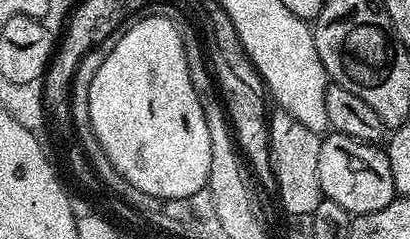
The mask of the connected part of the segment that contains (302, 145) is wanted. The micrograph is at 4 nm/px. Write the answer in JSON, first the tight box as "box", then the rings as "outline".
{"box":[269,107,323,217],"outline":[[[275,107],[269,117],[270,161],[276,178],[276,195],[287,217],[308,215],[308,210],[312,210],[312,206],[320,206],[323,199],[314,198],[314,188],[304,188],[310,186],[310,180],[314,180],[314,168],[320,168],[320,146],[323,137],[308,130],[304,122],[296,122],[296,118],[292,118],[292,114],[282,108]]]}

